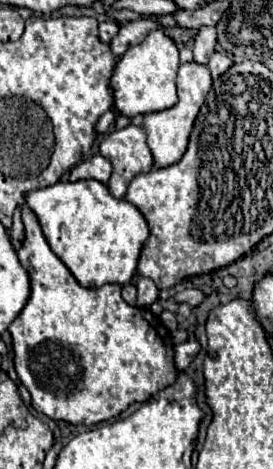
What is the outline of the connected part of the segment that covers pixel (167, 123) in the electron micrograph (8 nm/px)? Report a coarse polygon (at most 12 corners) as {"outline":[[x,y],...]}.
{"outline":[[195,61],[177,75],[179,103],[147,113],[143,127],[157,167],[179,161],[211,89]]}

